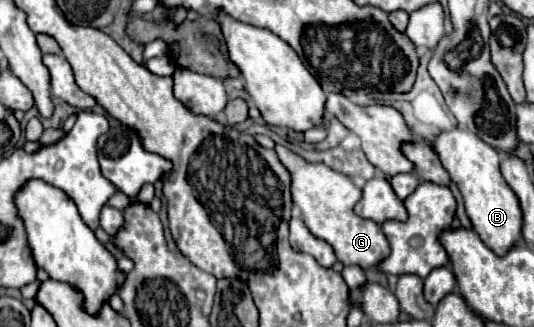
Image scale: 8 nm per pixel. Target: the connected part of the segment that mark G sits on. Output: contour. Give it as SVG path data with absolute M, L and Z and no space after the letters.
M277 146L275 152L291 174L293 204L301 210L305 226L311 230L311 234L323 238L333 248L337 260L341 260L345 266L357 264L361 268L369 268L379 264L389 254L389 244L381 228L353 212L357 200L361 200L361 190L345 174L331 170L325 164L311 164L285 146Z

